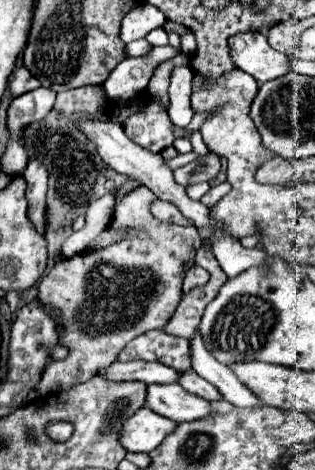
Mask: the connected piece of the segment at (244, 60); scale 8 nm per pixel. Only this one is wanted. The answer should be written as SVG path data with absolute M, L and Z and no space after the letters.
M244 32L228 38L230 56L236 68L254 76L260 84L288 74L290 58L274 50L262 32Z

